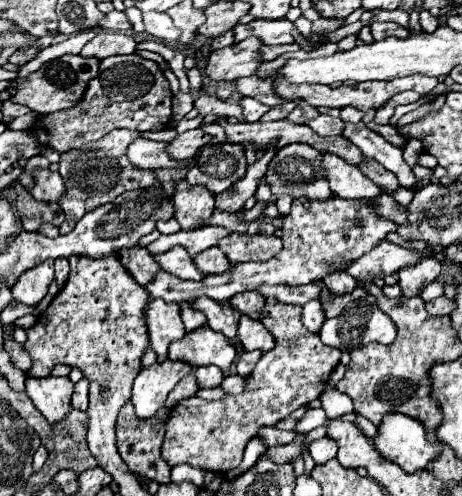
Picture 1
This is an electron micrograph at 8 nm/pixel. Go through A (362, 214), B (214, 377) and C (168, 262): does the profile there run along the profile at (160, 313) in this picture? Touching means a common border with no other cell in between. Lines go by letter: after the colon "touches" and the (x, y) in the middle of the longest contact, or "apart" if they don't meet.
A: touches (165, 301)
B: apart
C: apart

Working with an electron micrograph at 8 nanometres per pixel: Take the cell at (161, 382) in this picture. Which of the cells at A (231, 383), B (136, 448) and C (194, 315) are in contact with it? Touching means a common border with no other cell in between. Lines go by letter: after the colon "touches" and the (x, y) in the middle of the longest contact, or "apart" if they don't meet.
A: apart
B: touches (143, 418)
C: apart

